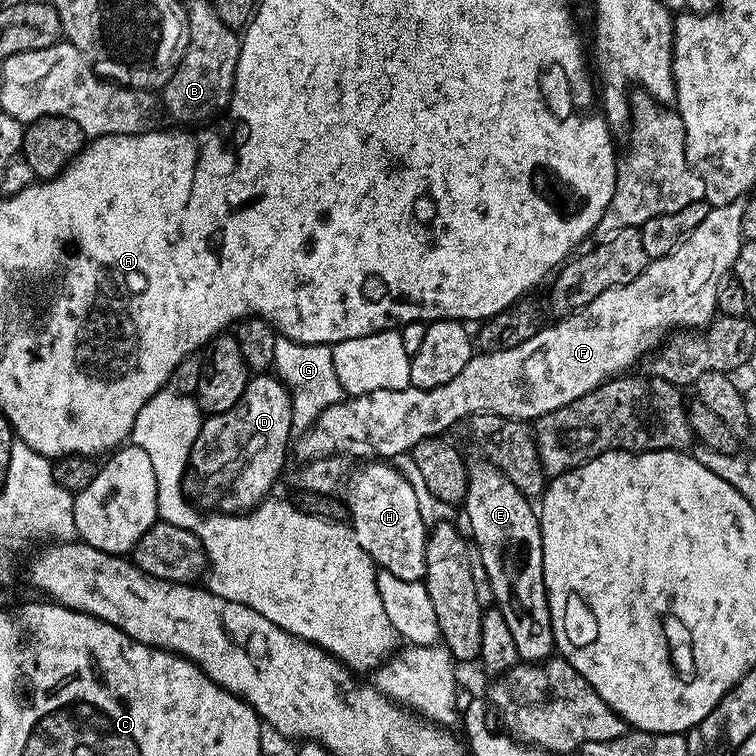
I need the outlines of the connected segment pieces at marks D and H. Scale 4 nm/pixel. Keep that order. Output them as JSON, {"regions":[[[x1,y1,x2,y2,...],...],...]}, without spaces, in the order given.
{"regions":[[[256,374,251,377,238,402,222,414,208,416,198,430,198,438,191,441,188,450,188,471,182,487,201,509,216,514,247,514,262,503,276,484,284,468,284,455,289,455,293,439,292,399,282,381,272,374]],[[368,462,365,468,360,468,352,476,348,484,348,512,352,515,350,527,358,538,358,546,370,554,370,558,383,571,394,574,394,578,406,578,406,582,423,580,428,563,426,562,426,546,428,532,426,531,426,517,420,511,418,494,414,494,414,486,406,482,404,475,388,462]]]}

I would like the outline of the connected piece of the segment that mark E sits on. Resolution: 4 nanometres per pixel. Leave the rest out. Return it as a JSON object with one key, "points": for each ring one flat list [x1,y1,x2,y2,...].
{"points":[[480,458,480,461,477,464,474,462,468,464,468,494,464,497,462,501,462,509,464,508,464,512,468,515,468,524,472,527,472,536,471,539,474,541,476,539,476,544,480,547,480,556,478,556,478,563,482,566,486,566,486,575,490,577,490,582,492,583,492,599,494,601,495,607,500,608,502,610,502,614,506,618,506,626,510,626,510,635,514,638,514,646,518,646,518,654,522,658,532,658,532,656,536,652,536,648,549,648,549,650,555,649,556,643,554,642,554,630,552,629,552,619,550,618,550,606,548,605,548,591,546,590,546,586,544,585,544,559,542,558,542,534,540,533,540,518,537,512,537,509,534,507,533,501,529,499,529,497,524,496,522,494,522,490,518,490,518,486,514,486,514,482,510,482,510,478,506,478,506,474,501,472,499,468,496,467,495,464,489,462,487,459]]}

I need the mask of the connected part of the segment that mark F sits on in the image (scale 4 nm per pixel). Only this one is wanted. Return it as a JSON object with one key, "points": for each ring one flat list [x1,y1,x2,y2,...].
{"points":[[743,199,726,206,709,207,706,218,694,226,691,234,669,256,651,261,645,271,628,285,606,290,584,308,552,322,556,324,549,328,548,325,541,327,534,338,518,346,501,352,473,354,470,362,462,366,462,371,442,386,374,390,365,396,353,396,322,410,319,418,295,437,294,456,296,452,300,462,308,462,327,460,333,454,340,454,336,452,344,451,352,456,368,456,364,458,395,458,411,453,412,448,427,436,444,436,447,428,454,427,460,419,463,421,478,412,498,414,504,420,535,422,541,416,565,408,570,402,582,398,582,394,593,392,598,385,635,369,632,367,644,355,647,357,653,349,659,347,673,330,703,329,717,315,716,296,725,279,723,276,727,277,731,273,740,245,745,241,742,234,743,209]]}

